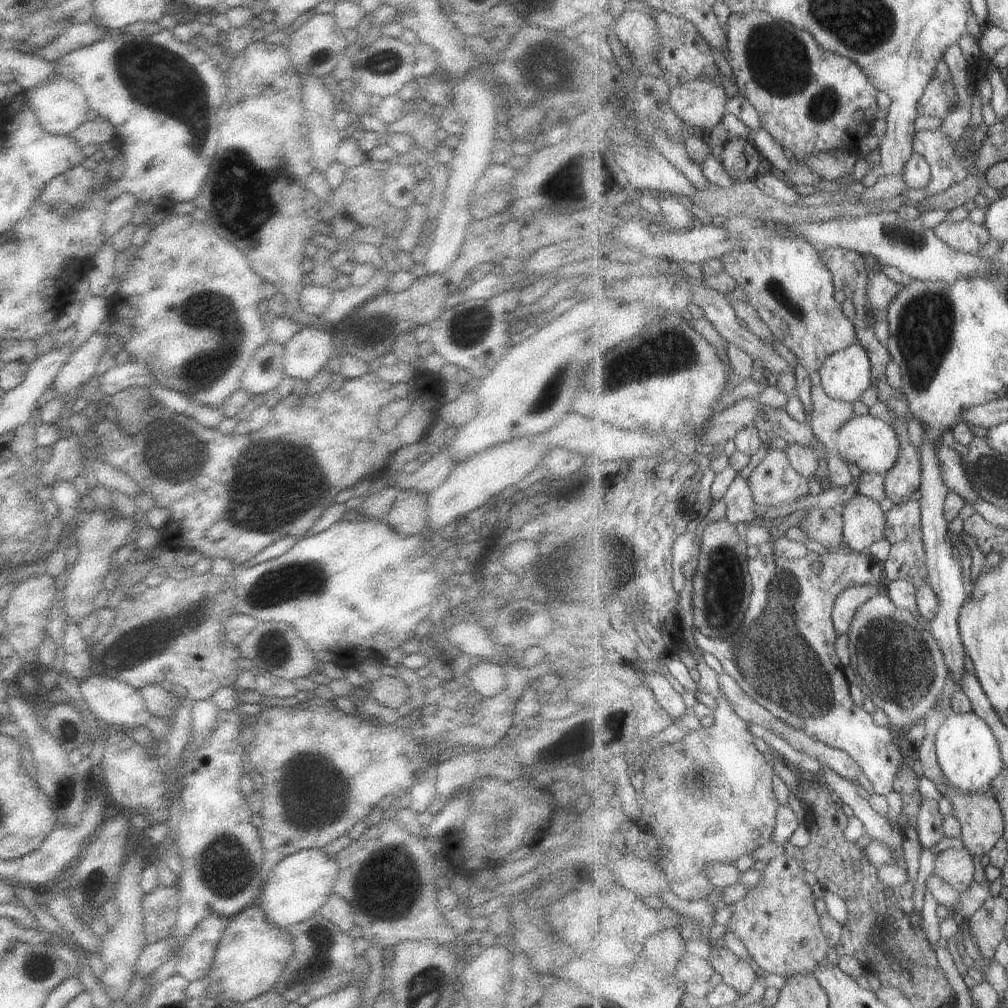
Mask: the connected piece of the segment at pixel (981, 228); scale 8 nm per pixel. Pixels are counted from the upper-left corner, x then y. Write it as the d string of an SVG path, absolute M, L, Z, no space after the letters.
M968 218L960 221L945 219L933 228L937 237L951 248L966 253L976 253L992 236L984 224L974 223Z

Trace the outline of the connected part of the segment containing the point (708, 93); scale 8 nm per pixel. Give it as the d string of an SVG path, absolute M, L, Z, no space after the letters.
M691 80L672 88L670 92L670 103L673 110L680 116L687 126L697 126L707 133L711 128L715 128L719 122L725 118L725 104L727 104L727 94L718 82L713 80Z

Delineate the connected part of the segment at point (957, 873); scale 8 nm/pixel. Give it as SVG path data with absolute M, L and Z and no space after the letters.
M960 846L941 851L935 860L933 874L945 880L956 891L965 892L975 880L973 854Z

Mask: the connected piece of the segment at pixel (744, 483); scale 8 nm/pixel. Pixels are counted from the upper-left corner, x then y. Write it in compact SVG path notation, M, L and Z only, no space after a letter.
M737 475L733 484L729 487L727 494L723 498L726 505L726 517L729 522L734 525L737 522L747 524L751 520L755 520L757 512L753 510L755 506L754 496L751 487L748 485L748 479Z

